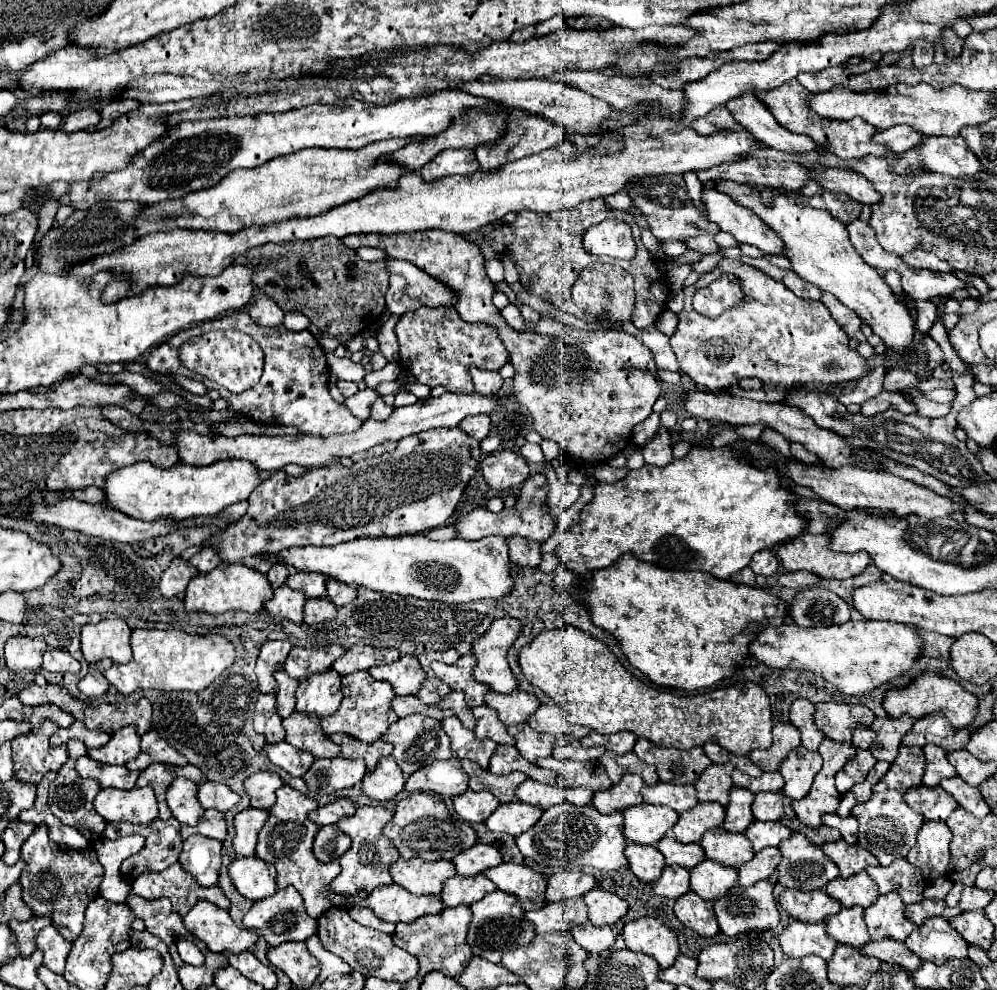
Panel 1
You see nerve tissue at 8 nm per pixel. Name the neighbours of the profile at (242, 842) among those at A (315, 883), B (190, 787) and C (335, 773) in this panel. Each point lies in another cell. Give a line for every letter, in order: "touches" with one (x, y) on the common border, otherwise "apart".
A: touches (259, 831)
B: apart
C: apart

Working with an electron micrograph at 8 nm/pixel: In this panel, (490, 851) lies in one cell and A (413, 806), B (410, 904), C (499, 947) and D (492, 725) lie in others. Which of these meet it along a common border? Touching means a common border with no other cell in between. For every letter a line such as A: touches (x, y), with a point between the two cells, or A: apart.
A: touches (464, 850)
B: apart
C: apart
D: apart

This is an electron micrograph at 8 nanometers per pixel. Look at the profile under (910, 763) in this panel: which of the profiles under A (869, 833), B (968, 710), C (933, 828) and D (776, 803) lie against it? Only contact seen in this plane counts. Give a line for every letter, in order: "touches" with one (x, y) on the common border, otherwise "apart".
A: touches (889, 789)
B: apart
C: apart
D: apart

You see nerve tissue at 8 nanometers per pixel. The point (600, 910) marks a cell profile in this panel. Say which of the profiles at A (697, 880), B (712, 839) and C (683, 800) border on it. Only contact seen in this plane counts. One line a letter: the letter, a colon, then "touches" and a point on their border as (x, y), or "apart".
A: apart
B: apart
C: apart

